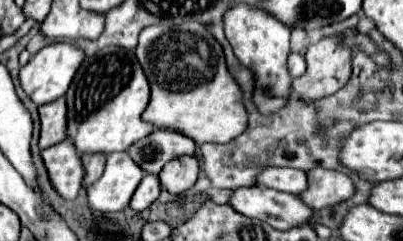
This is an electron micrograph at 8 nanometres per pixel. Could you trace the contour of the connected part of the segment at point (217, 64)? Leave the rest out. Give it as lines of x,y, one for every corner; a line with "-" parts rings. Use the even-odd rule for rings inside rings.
183,23
177,27
145,27
139,35
137,45
137,61
141,63
145,77
149,79
151,99
147,109
143,111
143,119
147,123
155,123
159,129
175,129
181,135
189,135
195,143
229,143
237,135
241,135
247,127
247,111
241,101
241,89
235,79
229,75
223,49
219,43
205,43
205,27
199,23

